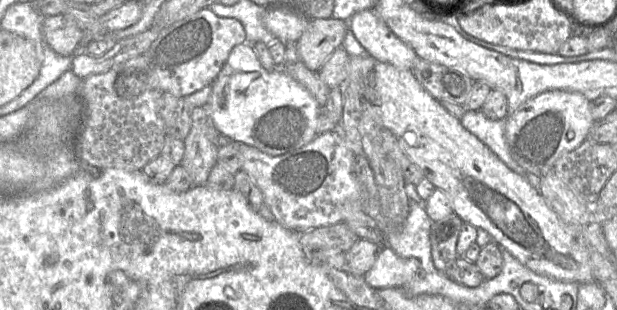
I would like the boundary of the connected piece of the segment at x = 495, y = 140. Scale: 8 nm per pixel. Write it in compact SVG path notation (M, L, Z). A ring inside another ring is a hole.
M467 110L460 118L460 122L466 130L485 144L510 170L525 177L533 187L538 189L542 176L528 173L511 156L505 138L504 120L489 119L481 110Z

